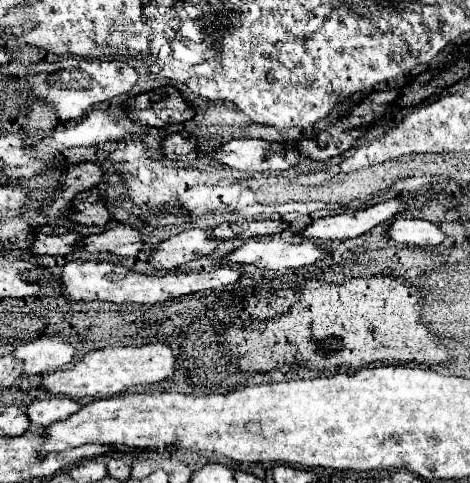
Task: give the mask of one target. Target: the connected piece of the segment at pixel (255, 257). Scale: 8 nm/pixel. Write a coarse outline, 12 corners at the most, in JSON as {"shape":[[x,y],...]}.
{"shape":[[250,239],[220,265],[288,269],[326,257],[314,241]]}

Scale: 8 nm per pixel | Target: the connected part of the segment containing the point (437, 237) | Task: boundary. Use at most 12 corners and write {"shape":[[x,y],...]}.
{"shape":[[398,217],[386,237],[420,247],[446,239],[438,225],[424,219]]}

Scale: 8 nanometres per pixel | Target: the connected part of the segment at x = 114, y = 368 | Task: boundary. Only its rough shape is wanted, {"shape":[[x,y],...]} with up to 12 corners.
{"shape":[[164,343],[90,351],[40,383],[72,399],[112,397],[174,375]]}

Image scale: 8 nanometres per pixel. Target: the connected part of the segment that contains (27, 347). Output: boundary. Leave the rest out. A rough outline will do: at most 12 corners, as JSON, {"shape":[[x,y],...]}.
{"shape":[[38,337],[12,355],[24,375],[56,371],[76,359],[62,337]]}

